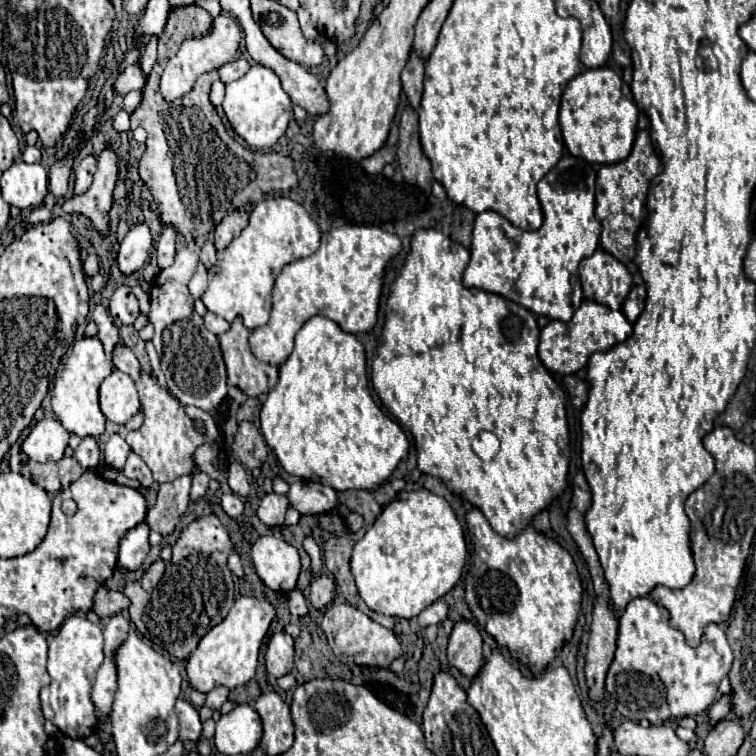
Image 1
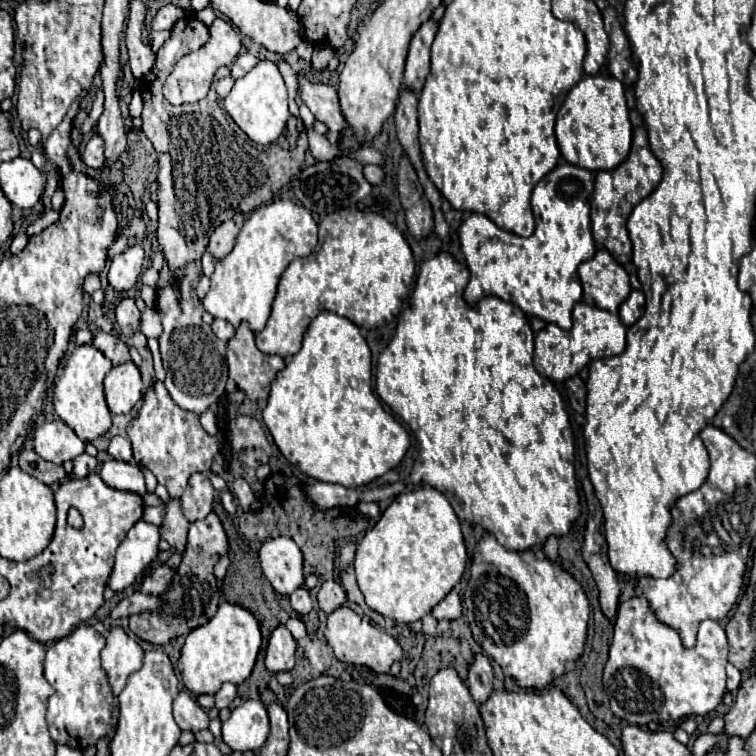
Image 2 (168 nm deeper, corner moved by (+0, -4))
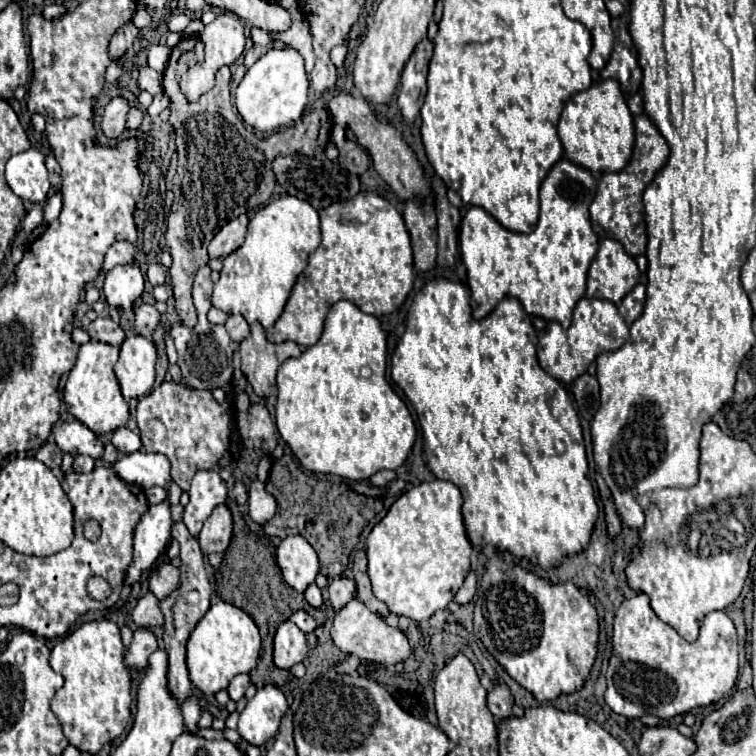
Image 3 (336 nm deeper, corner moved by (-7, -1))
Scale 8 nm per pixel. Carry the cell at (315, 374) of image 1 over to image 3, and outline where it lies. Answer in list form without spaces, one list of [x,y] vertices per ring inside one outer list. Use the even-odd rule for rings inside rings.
[[[352,301],[330,307],[320,341],[300,357],[286,359],[278,369],[276,425],[302,467],[332,473],[350,481],[366,481],[380,469],[398,469],[416,439],[416,425],[406,403],[386,381],[386,333],[374,315],[362,313]]]

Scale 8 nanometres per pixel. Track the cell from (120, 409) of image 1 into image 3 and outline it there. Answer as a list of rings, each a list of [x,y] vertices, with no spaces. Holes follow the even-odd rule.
[[[128,335],[120,347],[120,359],[114,365],[116,379],[126,399],[140,399],[154,385],[156,349],[152,341],[140,335]]]

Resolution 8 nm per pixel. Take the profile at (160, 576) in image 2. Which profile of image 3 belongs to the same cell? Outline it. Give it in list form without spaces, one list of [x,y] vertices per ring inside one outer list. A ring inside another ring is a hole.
[[[164,563],[150,575],[150,591],[158,599],[164,599],[178,587],[178,581],[180,581],[180,569],[170,563]]]

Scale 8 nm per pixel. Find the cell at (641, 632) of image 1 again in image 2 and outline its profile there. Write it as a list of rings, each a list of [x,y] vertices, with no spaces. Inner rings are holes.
[[[643,596],[625,600],[617,610],[609,660],[603,670],[611,712],[637,726],[713,712],[725,694],[727,650],[725,630],[715,620],[701,622],[697,644],[687,650],[679,634],[655,618]]]

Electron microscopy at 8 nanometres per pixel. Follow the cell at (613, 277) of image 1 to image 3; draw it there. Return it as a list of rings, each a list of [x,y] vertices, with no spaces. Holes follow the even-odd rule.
[[[602,239],[588,271],[588,299],[604,299],[620,305],[622,297],[638,283],[636,261],[626,255],[616,239]]]

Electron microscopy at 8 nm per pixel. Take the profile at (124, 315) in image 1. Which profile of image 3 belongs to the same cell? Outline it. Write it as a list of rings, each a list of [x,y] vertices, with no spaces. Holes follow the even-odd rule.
[[[140,303],[140,305],[136,307],[134,315],[136,315],[136,317],[134,317],[134,331],[136,331],[138,335],[150,339],[152,333],[154,333],[154,329],[158,327],[162,315],[160,315],[152,305],[148,305],[148,303]]]

